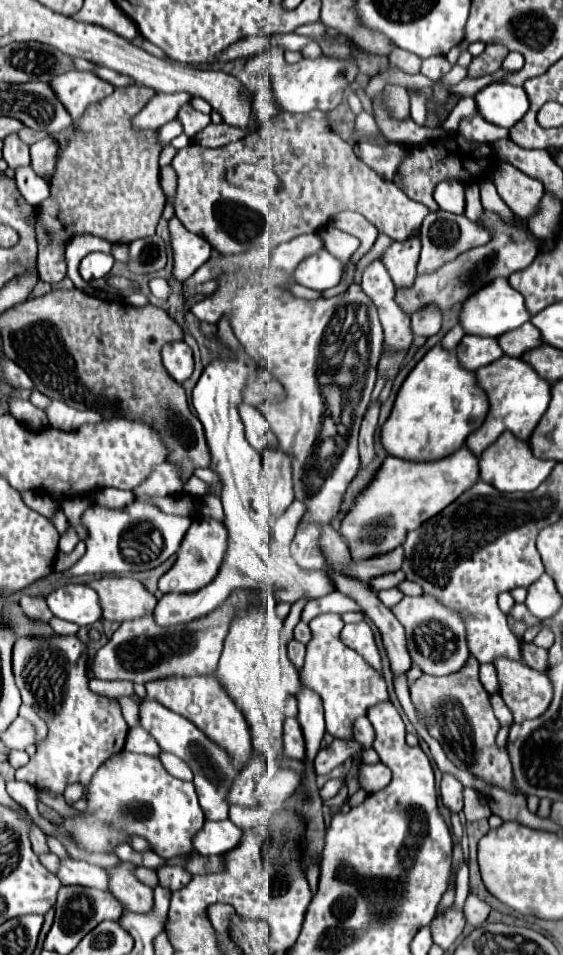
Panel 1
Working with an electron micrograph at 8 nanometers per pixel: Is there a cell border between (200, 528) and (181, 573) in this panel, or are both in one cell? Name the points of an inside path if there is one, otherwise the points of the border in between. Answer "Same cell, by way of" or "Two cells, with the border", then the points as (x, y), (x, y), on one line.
Same cell, by way of (194, 552)

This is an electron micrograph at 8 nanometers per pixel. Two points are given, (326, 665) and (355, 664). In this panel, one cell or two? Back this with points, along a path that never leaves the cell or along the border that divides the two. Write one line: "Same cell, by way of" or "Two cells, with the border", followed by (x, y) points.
Same cell, by way of (343, 676)

